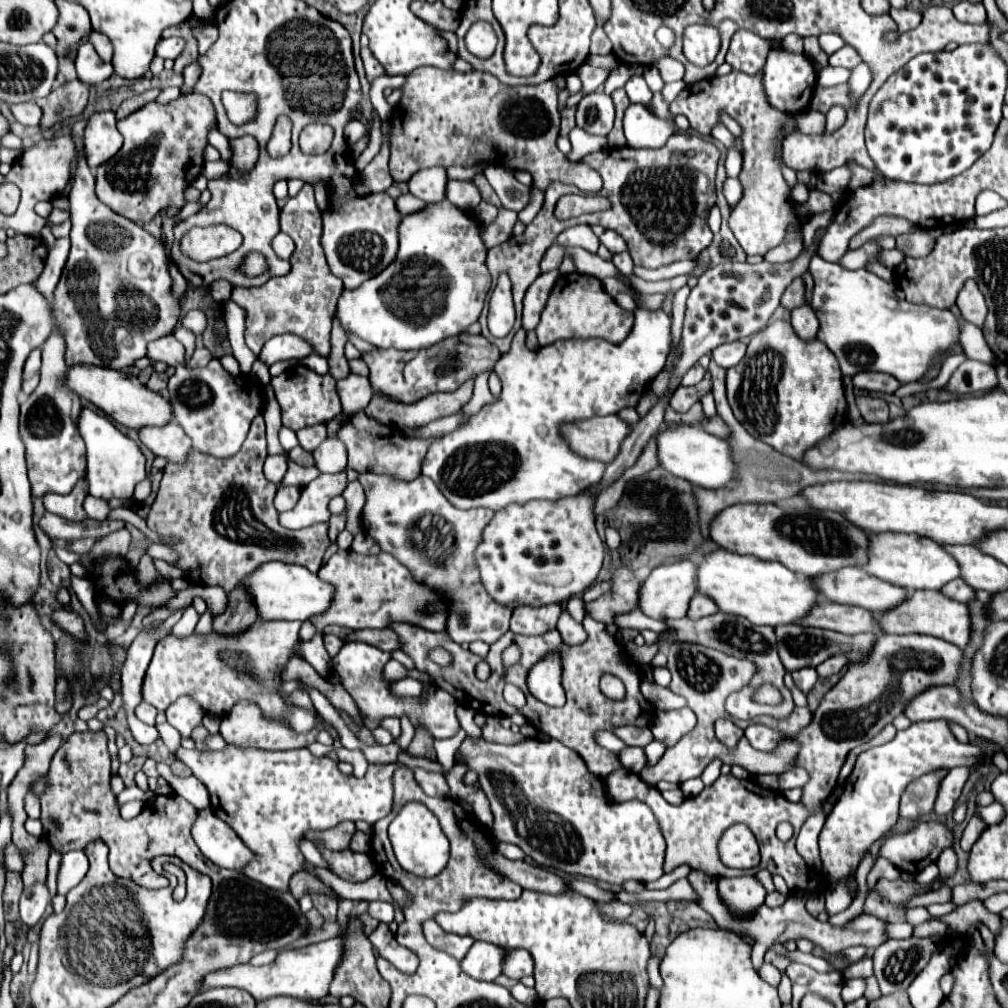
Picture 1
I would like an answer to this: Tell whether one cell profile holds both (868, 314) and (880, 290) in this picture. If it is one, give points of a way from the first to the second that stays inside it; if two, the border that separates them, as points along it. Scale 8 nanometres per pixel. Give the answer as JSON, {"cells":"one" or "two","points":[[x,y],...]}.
{"cells":"one","points":[[876,302]]}

